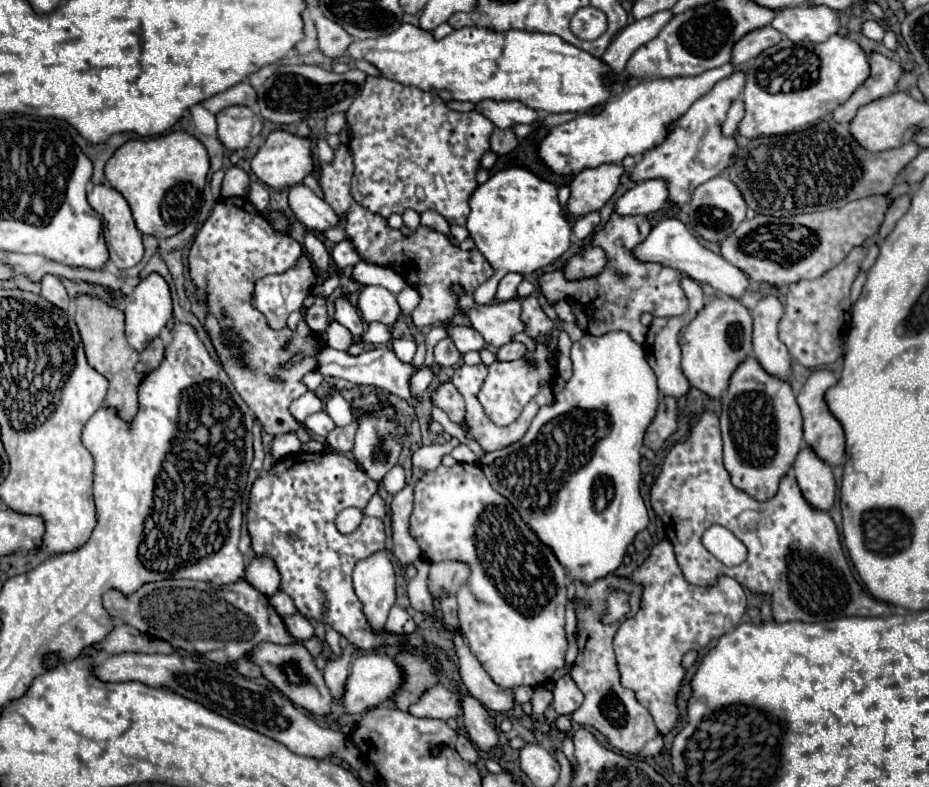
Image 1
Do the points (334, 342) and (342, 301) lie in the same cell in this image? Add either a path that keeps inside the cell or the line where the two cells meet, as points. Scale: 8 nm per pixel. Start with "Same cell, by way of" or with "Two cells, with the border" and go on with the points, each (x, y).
Two cells, with the border (334, 319), (340, 322), (342, 326), (348, 328), (350, 332), (352, 332), (353, 342)

